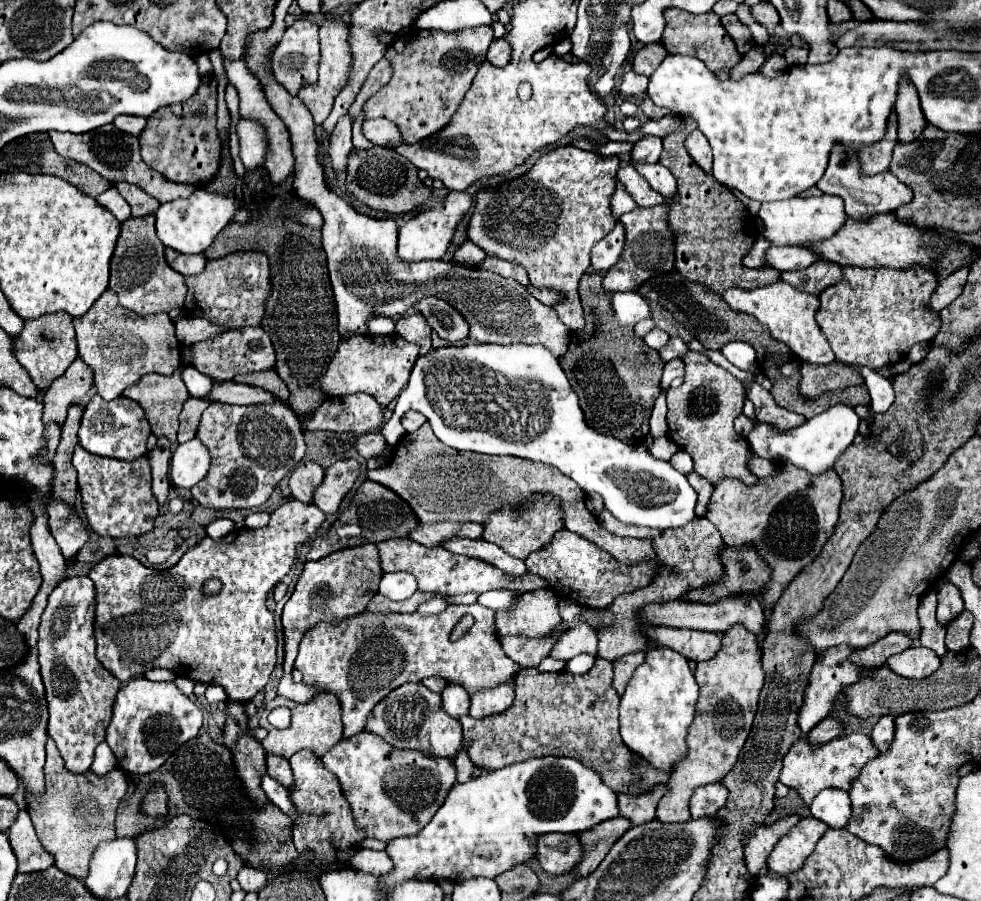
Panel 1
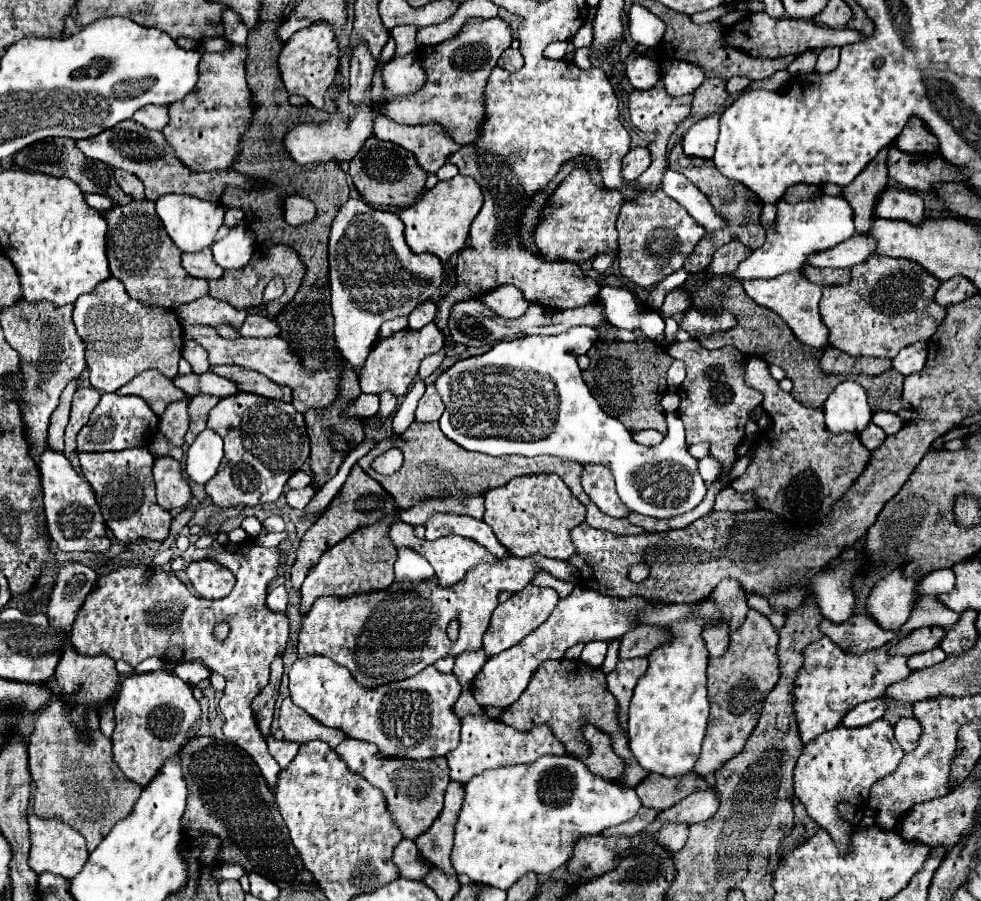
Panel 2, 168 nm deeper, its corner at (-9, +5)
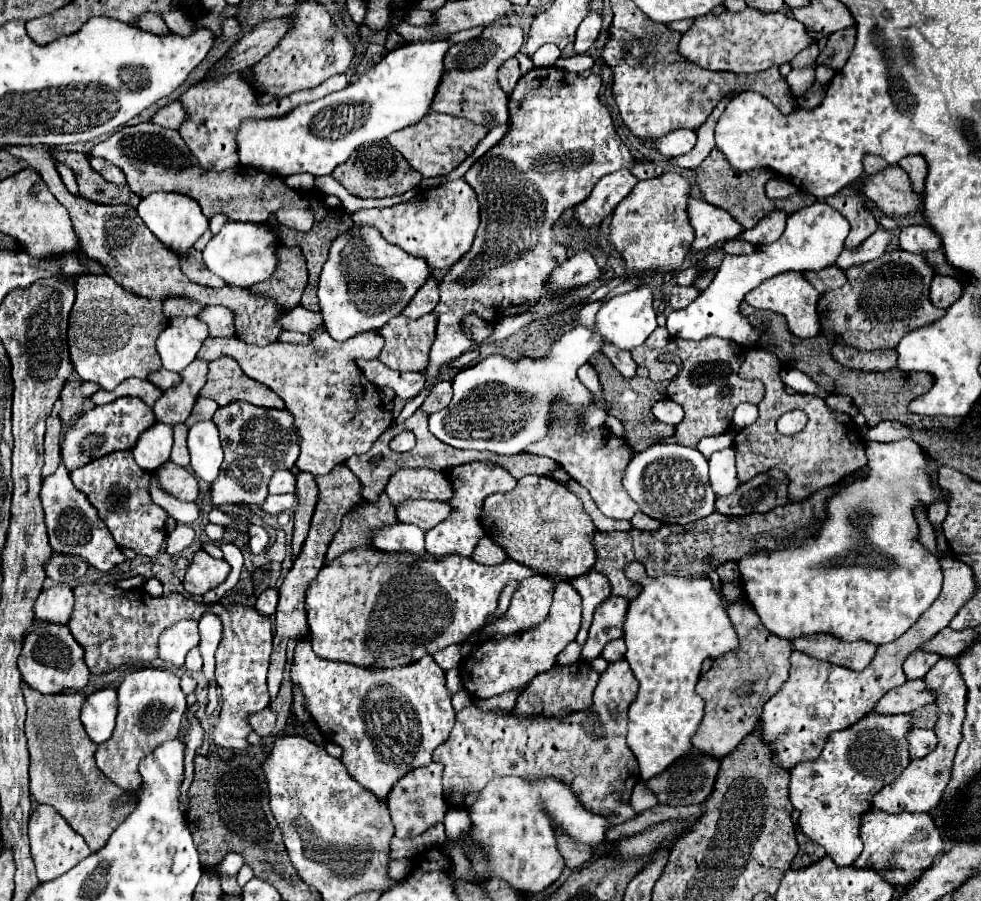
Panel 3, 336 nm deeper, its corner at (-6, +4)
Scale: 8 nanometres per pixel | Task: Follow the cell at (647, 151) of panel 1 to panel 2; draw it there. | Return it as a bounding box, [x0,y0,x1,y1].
[623,147,651,181]

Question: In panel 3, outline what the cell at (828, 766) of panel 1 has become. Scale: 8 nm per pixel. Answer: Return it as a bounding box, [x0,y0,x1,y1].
[790,714,912,866]

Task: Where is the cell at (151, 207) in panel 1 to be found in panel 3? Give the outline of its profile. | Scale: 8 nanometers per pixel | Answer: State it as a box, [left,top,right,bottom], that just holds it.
[90,158,126,186]

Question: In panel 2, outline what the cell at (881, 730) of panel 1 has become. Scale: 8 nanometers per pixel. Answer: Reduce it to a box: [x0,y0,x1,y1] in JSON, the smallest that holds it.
[895,719,921,753]

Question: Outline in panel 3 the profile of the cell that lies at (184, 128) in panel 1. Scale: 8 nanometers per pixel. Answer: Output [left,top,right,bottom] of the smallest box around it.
[178,72,348,172]

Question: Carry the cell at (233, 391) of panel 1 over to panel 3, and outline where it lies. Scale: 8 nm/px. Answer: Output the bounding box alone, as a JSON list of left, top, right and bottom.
[148,368,182,390]

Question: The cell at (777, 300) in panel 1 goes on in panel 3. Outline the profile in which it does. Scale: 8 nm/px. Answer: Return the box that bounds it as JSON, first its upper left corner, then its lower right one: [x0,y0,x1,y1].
[744,272,820,338]

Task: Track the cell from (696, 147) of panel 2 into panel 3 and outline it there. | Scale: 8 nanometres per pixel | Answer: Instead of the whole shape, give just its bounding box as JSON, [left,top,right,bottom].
[642,130,696,158]

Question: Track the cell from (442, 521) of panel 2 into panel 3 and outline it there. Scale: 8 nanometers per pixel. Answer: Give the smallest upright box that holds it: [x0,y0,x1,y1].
[396,500,452,532]

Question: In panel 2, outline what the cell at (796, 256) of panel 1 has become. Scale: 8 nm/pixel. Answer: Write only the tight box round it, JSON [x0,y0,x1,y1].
[809,235,877,269]

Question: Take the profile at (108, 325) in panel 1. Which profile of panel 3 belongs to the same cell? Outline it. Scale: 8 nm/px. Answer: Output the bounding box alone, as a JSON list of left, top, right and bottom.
[68,274,168,390]

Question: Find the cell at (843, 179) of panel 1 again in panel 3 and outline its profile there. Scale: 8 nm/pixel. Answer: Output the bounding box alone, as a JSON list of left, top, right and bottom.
[900,226,942,252]

